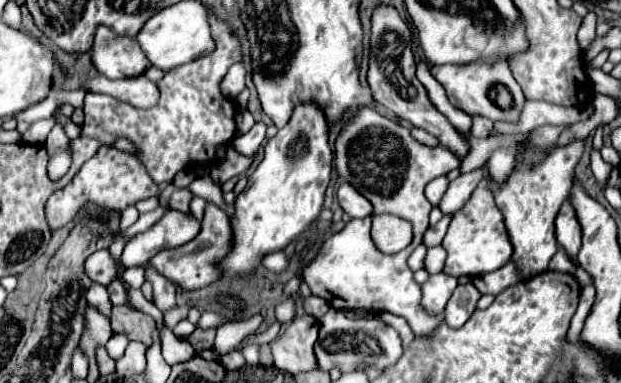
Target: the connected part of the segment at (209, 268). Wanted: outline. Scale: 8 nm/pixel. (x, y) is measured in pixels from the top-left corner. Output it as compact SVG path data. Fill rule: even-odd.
M208 203L206 207L206 215L202 221L202 231L198 233L196 239L192 239L190 243L176 247L176 249L164 249L160 253L156 253L150 259L150 265L156 267L164 277L172 279L174 283L178 283L184 291L196 291L202 287L208 287L210 283L218 281L222 277L222 269L218 267L218 263L232 251L232 223L230 217L220 211L216 205Z

